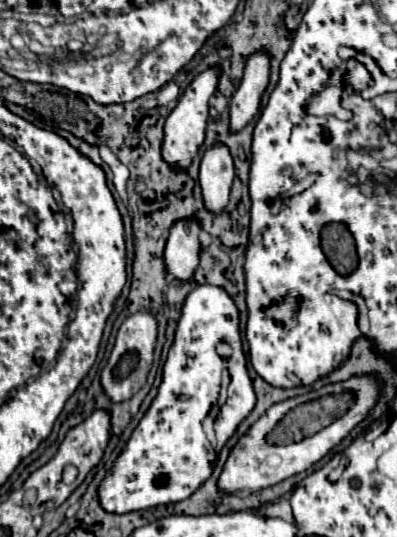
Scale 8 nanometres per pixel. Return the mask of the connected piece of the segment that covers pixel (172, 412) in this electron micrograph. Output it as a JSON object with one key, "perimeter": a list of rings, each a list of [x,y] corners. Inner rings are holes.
{"perimeter":[[[198,285],[186,297],[186,303],[182,307],[182,317],[180,317],[178,327],[176,327],[176,337],[174,337],[174,343],[170,347],[168,361],[164,365],[166,383],[162,383],[162,387],[160,387],[158,395],[156,395],[152,407],[146,411],[144,419],[134,429],[128,445],[124,447],[120,457],[116,459],[110,475],[100,485],[98,495],[100,495],[100,503],[102,503],[102,507],[106,511],[110,511],[110,513],[130,513],[130,511],[140,511],[140,509],[154,507],[154,505],[182,501],[182,499],[190,497],[190,493],[194,493],[212,475],[212,469],[214,469],[214,450],[216,452],[221,451],[228,439],[234,435],[236,427],[252,413],[252,409],[256,405],[254,387],[252,387],[252,381],[250,381],[248,369],[246,369],[246,357],[242,355],[242,341],[240,341],[240,327],[238,325],[240,325],[238,309],[234,305],[234,299],[226,293],[226,289],[216,287],[216,285]],[[220,341],[230,343],[232,349],[234,349],[234,353],[230,357],[232,383],[228,387],[228,401],[220,409],[220,413],[218,413],[218,417],[216,417],[214,422],[217,443],[214,449],[212,449],[208,439],[206,439],[206,435],[204,435],[202,423],[204,423],[210,407],[218,399],[216,391],[220,391],[222,357],[218,357],[218,353],[216,353],[216,345]],[[180,393],[186,393],[186,397],[182,399]]]}

